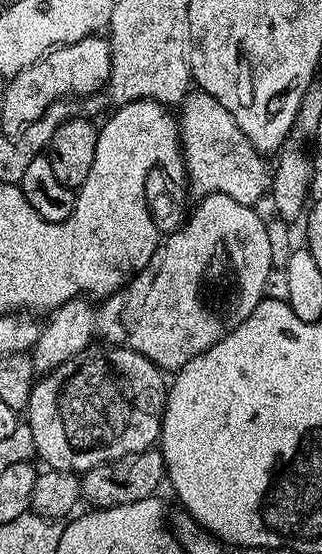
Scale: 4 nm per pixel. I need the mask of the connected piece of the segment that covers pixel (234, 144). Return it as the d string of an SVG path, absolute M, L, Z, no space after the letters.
M202 91L188 92L182 98L179 111L179 137L183 140L187 177L196 198L224 193L242 205L258 206L258 201L273 185L273 169L270 164L267 166L268 158L249 143L245 131L237 127L233 115L229 115L213 95Z

